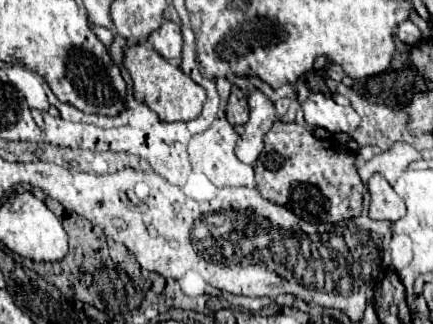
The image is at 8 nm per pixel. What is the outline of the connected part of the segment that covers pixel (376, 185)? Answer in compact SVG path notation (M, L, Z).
M375 173L369 179L367 187L371 193L371 207L369 207L371 219L397 221L405 215L405 201L393 191L393 187L379 173Z

